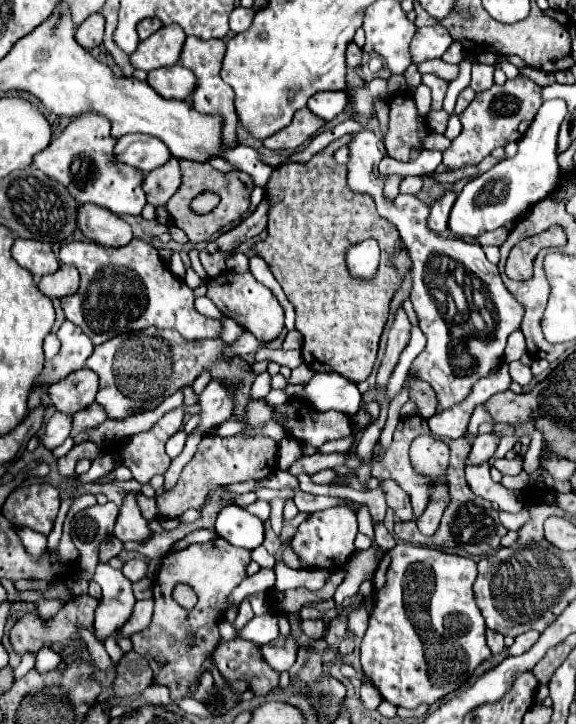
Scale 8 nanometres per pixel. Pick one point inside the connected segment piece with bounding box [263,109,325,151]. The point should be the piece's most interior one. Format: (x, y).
(304, 125)

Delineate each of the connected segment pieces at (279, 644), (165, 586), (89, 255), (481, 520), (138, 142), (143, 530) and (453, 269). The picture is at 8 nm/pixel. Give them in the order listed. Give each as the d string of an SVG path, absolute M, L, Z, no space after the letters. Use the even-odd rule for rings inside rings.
M291 633L287 637L279 635L271 643L259 645L259 653L265 659L265 663L279 673L289 671L293 667L295 659L297 659L297 651L299 651L299 647L297 647L297 641Z
M213 539L209 543L195 543L183 551L173 551L165 555L161 569L153 581L153 597L155 597L155 613L153 621L147 629L133 633L133 649L147 657L153 669L153 685L163 685L169 689L171 699L181 701L191 697L191 685L199 683L205 673L201 667L207 659L213 659L213 651L219 645L219 621L221 615L231 607L229 595L233 589L247 579L247 565L251 563L251 555L245 549L229 545L225 539ZM177 583L187 583L195 589L199 601L193 609L185 611L171 597L171 591Z
M133 239L125 247L101 247L93 241L69 241L61 247L59 261L77 267L81 275L79 291L61 299L65 317L79 325L95 345L101 345L115 335L147 327L175 329L185 339L217 339L221 335L221 321L203 317L195 311L193 291L183 279L169 271L161 261L159 251L141 239Z
M459 437L459 439L445 439L445 443L451 447L451 461L449 461L449 491L451 491L451 505L445 509L443 519L439 523L439 529L427 537L423 535L415 519L407 523L395 523L395 533L401 541L413 543L413 545L425 545L425 547L437 547L437 549L451 549L455 553L467 553L467 555L491 555L501 547L501 539L507 535L507 529L499 521L499 511L493 509L493 505L487 499L479 499L467 485L465 481L465 459L469 455L469 443Z
M125 135L117 139L115 145L115 159L119 163L131 165L139 171L153 171L155 167L161 167L171 157L169 149L163 141L157 141L157 137L141 137L137 135Z
M127 493L123 507L119 509L117 525L113 535L123 543L145 543L153 533L149 529L149 521L139 513L135 503L135 493Z
M377 77L355 89L347 87L345 93L349 99L347 111L353 115L353 119L365 125L363 131L353 133L347 145L349 189L375 197L381 217L385 215L385 219L389 219L399 229L401 241L405 243L411 257L411 301L419 317L419 327L427 337L427 347L413 361L411 375L427 381L433 387L439 411L451 409L469 397L473 385L481 377L489 375L497 365L503 363L507 337L519 329L525 309L507 291L497 265L485 257L481 245L463 239L443 239L429 231L425 225L429 207L413 195L399 195L393 203L383 199L383 181L377 173L377 165L383 153L379 149L379 137L375 137L375 133L369 129L369 121L375 117L375 101L387 97L387 81Z

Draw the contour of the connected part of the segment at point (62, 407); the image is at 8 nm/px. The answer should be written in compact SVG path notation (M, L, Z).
M83 367L79 371L69 373L61 381L49 387L51 403L61 413L77 413L95 401L95 393L99 387L99 377L95 371Z

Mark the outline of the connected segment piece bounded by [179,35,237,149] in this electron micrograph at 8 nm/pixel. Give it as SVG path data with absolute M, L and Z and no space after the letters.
M187 37L183 51L181 51L181 59L179 63L187 69L191 69L197 77L197 89L191 93L191 105L193 109L197 109L203 115L219 115L223 119L221 123L221 135L223 135L223 143L225 147L231 145L231 149L237 145L237 115L235 115L235 107L233 107L233 89L229 85L225 85L219 77L221 71L221 61L225 55L225 43L223 39L199 39L199 37Z

